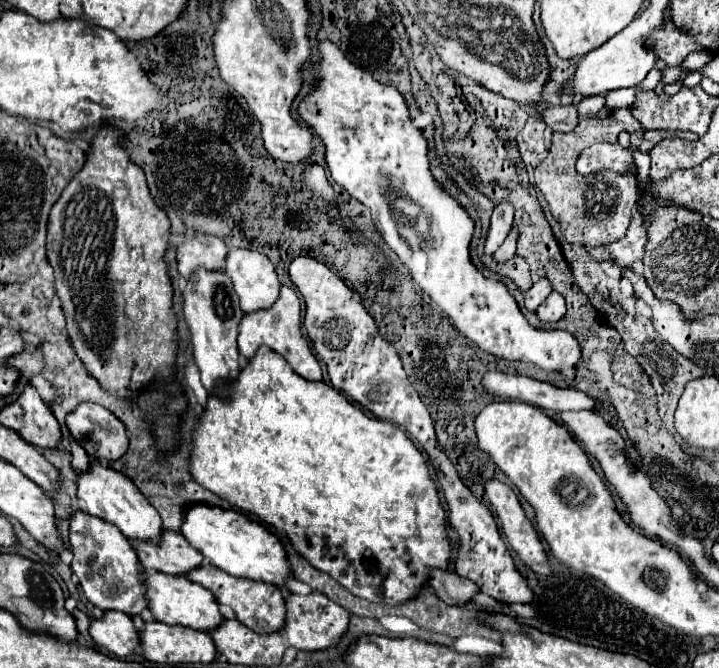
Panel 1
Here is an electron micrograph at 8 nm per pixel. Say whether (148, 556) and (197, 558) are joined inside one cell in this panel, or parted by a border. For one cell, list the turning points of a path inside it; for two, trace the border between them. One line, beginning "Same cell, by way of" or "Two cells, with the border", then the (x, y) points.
Same cell, by way of (166, 559)

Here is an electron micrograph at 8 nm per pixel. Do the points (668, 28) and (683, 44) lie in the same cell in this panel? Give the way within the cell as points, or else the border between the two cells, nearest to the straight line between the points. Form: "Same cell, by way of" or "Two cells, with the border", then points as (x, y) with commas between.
Same cell, by way of (672, 49)

